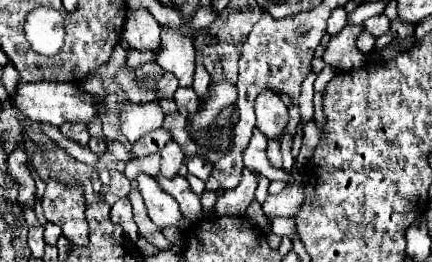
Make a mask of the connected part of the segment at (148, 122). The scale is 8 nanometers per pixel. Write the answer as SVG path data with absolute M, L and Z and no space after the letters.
M157 101L147 105L133 105L125 103L121 111L121 133L127 137L129 143L139 141L147 131L157 129L163 125L163 111Z

